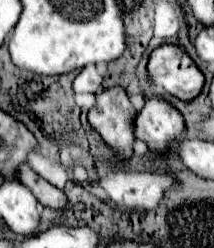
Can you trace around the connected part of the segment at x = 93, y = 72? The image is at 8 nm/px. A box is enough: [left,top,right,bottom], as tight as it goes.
[72,66,102,92]

